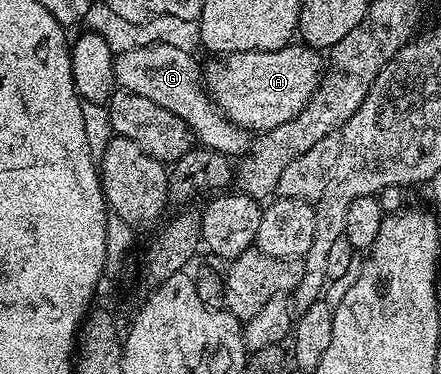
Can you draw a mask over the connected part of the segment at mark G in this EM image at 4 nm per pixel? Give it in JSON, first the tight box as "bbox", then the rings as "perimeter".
{"bbox":[114,43,252,157],"perimeter":[[[153,43],[147,47],[139,47],[121,52],[114,60],[114,81],[121,90],[131,91],[140,97],[148,97],[148,101],[156,101],[156,105],[164,105],[176,117],[190,126],[195,140],[201,146],[219,151],[221,155],[241,157],[251,150],[252,135],[243,127],[236,126],[225,113],[218,108],[204,86],[204,75],[200,63],[193,59],[191,52],[185,47]]]}

